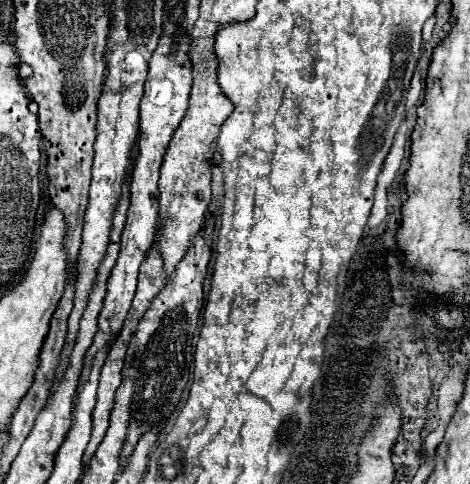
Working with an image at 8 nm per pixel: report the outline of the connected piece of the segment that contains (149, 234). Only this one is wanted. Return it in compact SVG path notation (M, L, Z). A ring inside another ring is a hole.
M163 26L163 36L159 40L159 46L149 62L149 74L145 82L145 96L141 100L141 122L139 122L139 156L135 160L133 172L131 172L131 204L127 210L127 222L121 234L121 252L117 258L117 264L111 270L109 282L107 282L107 296L103 302L103 310L99 314L99 330L93 338L91 348L85 354L85 366L79 378L77 392L87 382L95 354L103 348L109 348L113 340L117 338L119 330L123 328L123 318L129 312L135 286L137 286L137 274L141 262L147 258L147 250L153 246L155 240L155 214L159 206L159 168L163 162L163 154L167 152L167 144L177 130L179 122L185 116L189 90L191 90L191 60L189 60L189 46L183 46L179 54L171 54L171 34L175 34L175 26Z

